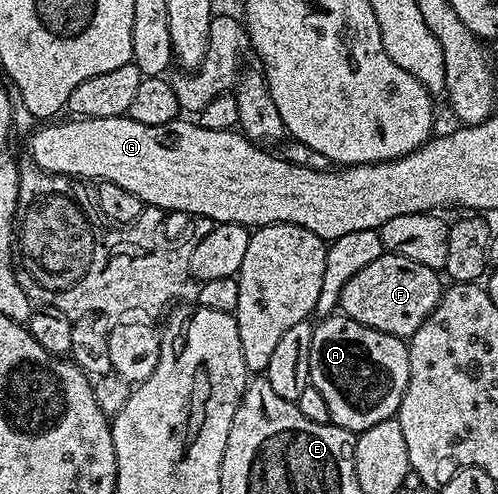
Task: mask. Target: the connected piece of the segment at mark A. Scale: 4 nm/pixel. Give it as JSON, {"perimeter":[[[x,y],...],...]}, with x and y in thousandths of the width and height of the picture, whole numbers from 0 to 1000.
{"perimeter":[[[683,634],[651,640],[643,652],[631,660],[624,682],[620,773],[641,787],[641,796],[649,796],[649,812],[657,812],[661,830],[661,854],[671,864],[723,877],[745,868],[745,860],[761,860],[761,852],[791,846],[821,769],[821,706],[815,688],[737,658],[721,658],[721,650],[699,646]]]}

